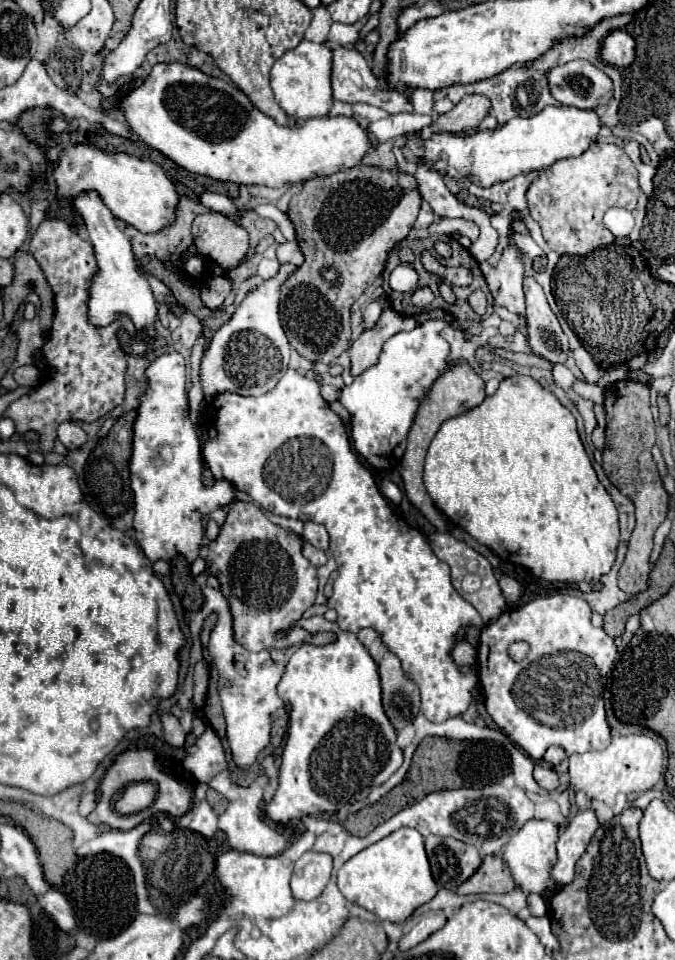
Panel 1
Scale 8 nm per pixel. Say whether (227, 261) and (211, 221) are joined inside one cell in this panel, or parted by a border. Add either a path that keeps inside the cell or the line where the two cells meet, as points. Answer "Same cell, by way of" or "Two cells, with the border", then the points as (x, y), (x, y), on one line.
Same cell, by way of (220, 241)

